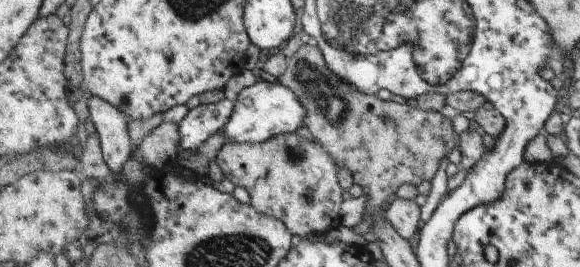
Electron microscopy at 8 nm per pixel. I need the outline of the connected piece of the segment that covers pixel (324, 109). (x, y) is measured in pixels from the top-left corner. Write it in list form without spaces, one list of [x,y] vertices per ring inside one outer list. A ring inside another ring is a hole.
[[[313,41],[303,44],[299,50],[288,58],[287,65],[287,71],[280,77],[279,82],[290,87],[296,93],[296,96],[308,107],[308,117],[305,127],[307,127],[308,131],[315,137],[317,143],[322,144],[322,146],[326,148],[326,151],[334,159],[335,163],[340,167],[345,167],[351,173],[353,181],[363,186],[365,195],[368,197],[368,206],[365,207],[365,211],[363,211],[363,219],[361,219],[355,227],[352,227],[352,230],[360,236],[372,230],[372,219],[374,215],[385,211],[387,205],[395,198],[397,189],[399,189],[403,183],[410,183],[416,186],[425,180],[430,181],[433,179],[435,173],[437,173],[439,167],[441,167],[441,161],[443,161],[443,159],[451,153],[451,149],[457,147],[459,141],[461,141],[461,137],[459,137],[459,134],[455,133],[455,129],[453,129],[453,121],[451,118],[443,117],[440,112],[426,110],[419,105],[412,107],[411,105],[396,103],[392,100],[384,101],[383,99],[379,99],[379,95],[364,94],[363,91],[359,91],[355,86],[352,86],[351,83],[345,83],[334,71],[331,71],[331,68],[327,65],[326,56],[323,55],[322,49]]]

